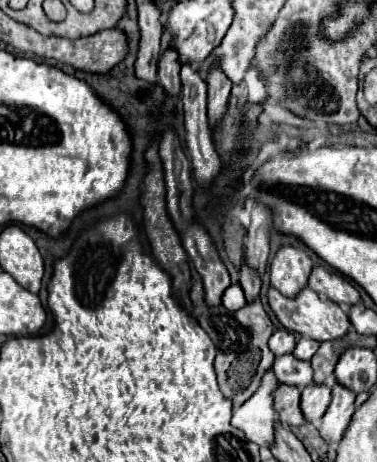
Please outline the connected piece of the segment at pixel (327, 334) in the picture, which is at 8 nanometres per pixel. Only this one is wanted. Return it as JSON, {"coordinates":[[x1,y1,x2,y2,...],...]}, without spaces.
{"coordinates":[[270,287,268,289,268,303,274,311,274,315,278,317,278,321,288,329,288,331,296,331,304,337,316,339,316,341,332,341,338,339,342,335,346,335,350,321,348,315,342,311,340,305,332,303,330,299,324,301,320,299,320,295,316,291,312,291,310,287,304,287,296,297,284,297,278,289]]}

